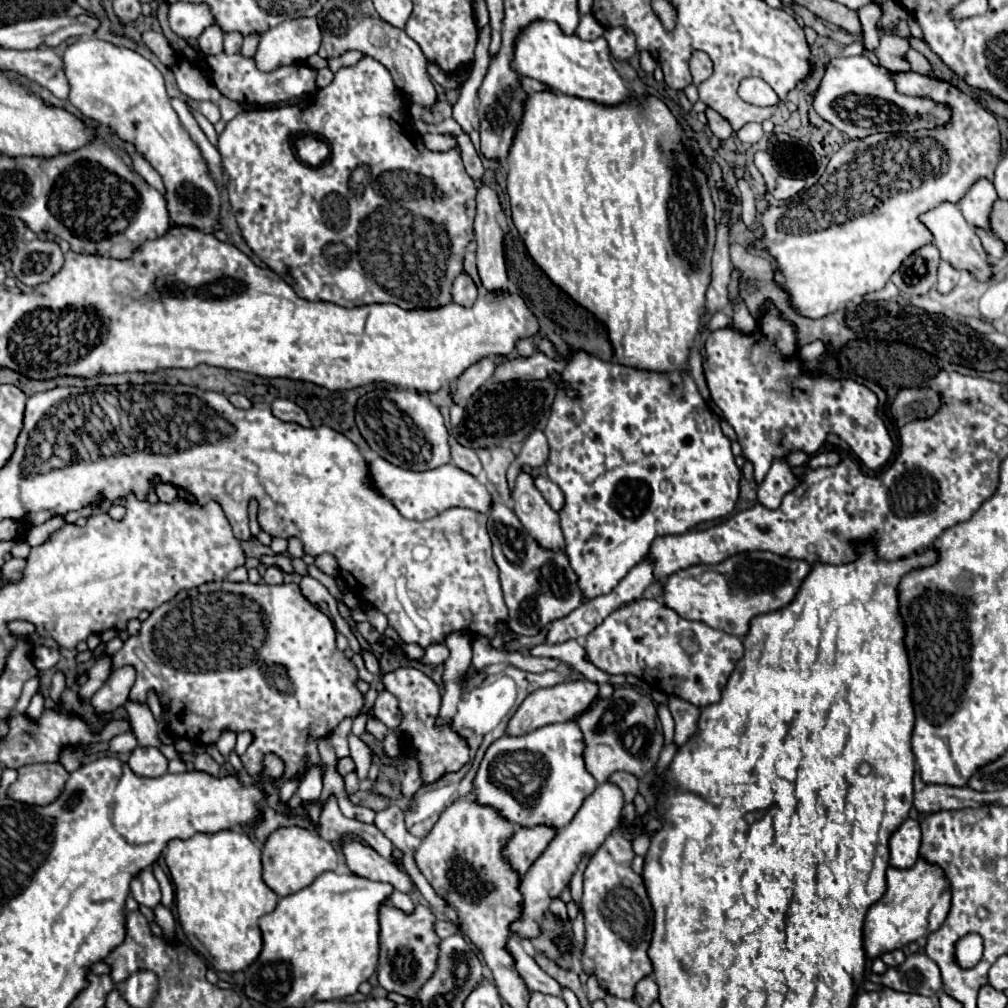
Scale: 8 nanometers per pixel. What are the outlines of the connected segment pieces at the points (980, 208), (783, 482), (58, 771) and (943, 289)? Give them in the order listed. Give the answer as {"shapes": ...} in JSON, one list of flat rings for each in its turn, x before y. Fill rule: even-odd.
{"shapes":[[[978,179,968,193,958,201,960,211,964,215,964,219,974,225,974,227,982,227,988,231,988,213,992,209,992,203,998,199,996,189,992,185,992,181,988,179]],[[774,459,768,475,758,485,758,501,768,509,778,509,784,493,792,491,796,477,784,459]],[[34,763,18,769,18,779,10,785,8,797,28,805,48,805,64,789,70,773,60,763]],[[940,261,938,267,938,285,936,289,940,293,948,293,952,291,952,287,958,283,958,269,954,269,948,261]]]}

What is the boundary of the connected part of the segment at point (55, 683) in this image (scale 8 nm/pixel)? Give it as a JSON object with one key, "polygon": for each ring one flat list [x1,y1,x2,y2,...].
{"polygon":[[56,671,54,679,52,679,52,691,50,691,50,697,52,697,56,703,60,703,60,693,62,693,64,687,66,687,66,677,64,677,62,671]]}

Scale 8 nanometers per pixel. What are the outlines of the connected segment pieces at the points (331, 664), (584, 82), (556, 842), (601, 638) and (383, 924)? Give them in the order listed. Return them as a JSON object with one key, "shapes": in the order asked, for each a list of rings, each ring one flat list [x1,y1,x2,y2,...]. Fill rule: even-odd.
{"shapes":[[[220,581,220,583,208,583,208,585,202,585,198,587,198,591,180,591,172,601,166,601,164,605,160,605,158,609,154,609,150,613,150,617,142,623,142,629,140,629,140,635,138,637,130,637,124,647,112,657,112,663,114,663,114,669,118,667,124,667,124,665,132,665,136,667,136,683,130,691,130,699,132,701,140,701,144,703,146,701,146,693,150,689,156,689,158,697,160,697,160,703,164,707,164,719,168,721,168,729,172,733,176,733,176,737,186,737,194,743,204,743,204,745,210,745,210,743,216,743,216,739,220,737,222,729,232,729,236,733,242,733,242,731,252,731,254,733,254,741,252,745,246,749,246,753,242,755,242,763,244,763,244,769,248,771,250,777,260,777,260,761,264,757,264,753,276,753,280,755,280,759,286,763,286,771,284,771,284,777,282,781,290,779,296,775,300,763,302,763,302,757,308,755,308,763,320,763,320,755,318,755,318,749,316,749,316,743,318,739,326,737,344,717,348,715,358,715,362,703,364,703,364,695,356,689,356,679,358,679,358,671,356,671,356,665,344,657,344,653,336,647,336,629,334,629,334,623,328,615,324,615,314,603,310,603,300,587,296,583,282,583,282,585,264,585,264,583,258,583,258,585,252,585,252,583,230,583,230,581],[148,665,156,665,156,673,150,671]],[[532,21,520,29,514,41,512,69,524,77,538,79,558,93,598,101,604,105,616,105,630,99,630,91,610,63,608,43,600,39,582,41,578,35,566,35,554,21]],[[602,783,596,787,592,797,588,797,588,801,584,801,584,805,576,813,576,817,566,827,558,829,558,833,552,839,552,843,548,845,548,849,528,869,528,873,524,875,524,881,520,881,520,891,524,893,524,909,522,909,520,921,512,923,512,933,516,933,518,937,522,937,522,935,538,937,540,935,538,921,544,915,544,911,548,909,552,897,558,897,562,893,564,885,572,879,572,873,576,871,580,857,584,853,594,853,604,843,604,839,618,827,622,807,624,807,624,799,622,799,620,789,616,789,616,785,612,785,612,783]],[[636,599,612,611,586,641,588,659,610,675,632,673,652,689,676,695,696,707,720,701,720,693,744,655,742,641,700,621,688,621,656,599]],[[384,905,384,909,380,909,378,981,384,989,412,997,416,989,420,989,420,985,432,975,432,969,436,969,438,943,440,943,436,933,432,931,432,925,434,925,434,915,422,905,418,905,412,915,404,915,392,905]]]}

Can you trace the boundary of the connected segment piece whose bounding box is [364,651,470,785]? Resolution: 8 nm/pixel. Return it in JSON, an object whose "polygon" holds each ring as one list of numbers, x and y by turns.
{"polygon":[[364,651,364,663,370,673,374,673,384,687,398,699,398,707,402,713,402,721,398,725,398,733,408,741,408,749,414,751,418,765,420,765,420,777,424,785,436,783,440,777,446,773,458,773,462,765,470,761,470,747,466,739,452,729,452,723,448,725,438,725,438,713,440,713,440,689,438,685,420,669,416,667,398,667,392,673,382,675,378,659]]}

